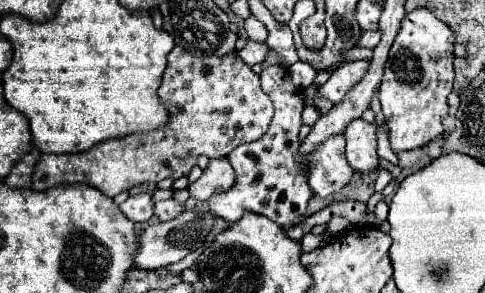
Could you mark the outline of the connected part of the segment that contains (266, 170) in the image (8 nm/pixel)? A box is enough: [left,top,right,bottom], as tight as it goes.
[208,66,314,228]

